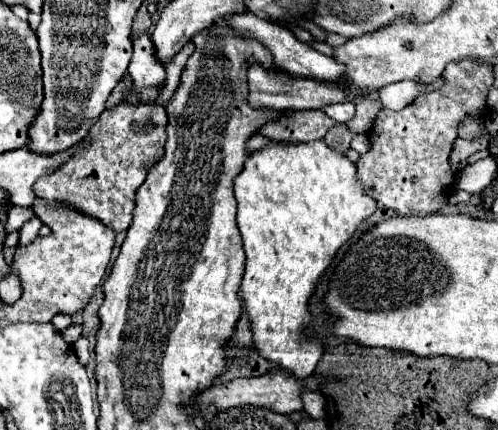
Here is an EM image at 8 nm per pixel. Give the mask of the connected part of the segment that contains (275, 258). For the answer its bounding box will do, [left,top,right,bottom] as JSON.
[234,141,378,379]

